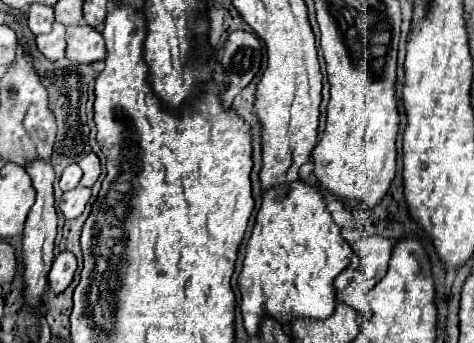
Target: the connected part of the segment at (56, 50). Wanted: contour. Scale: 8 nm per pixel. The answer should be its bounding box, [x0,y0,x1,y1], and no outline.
[36,22,66,60]

